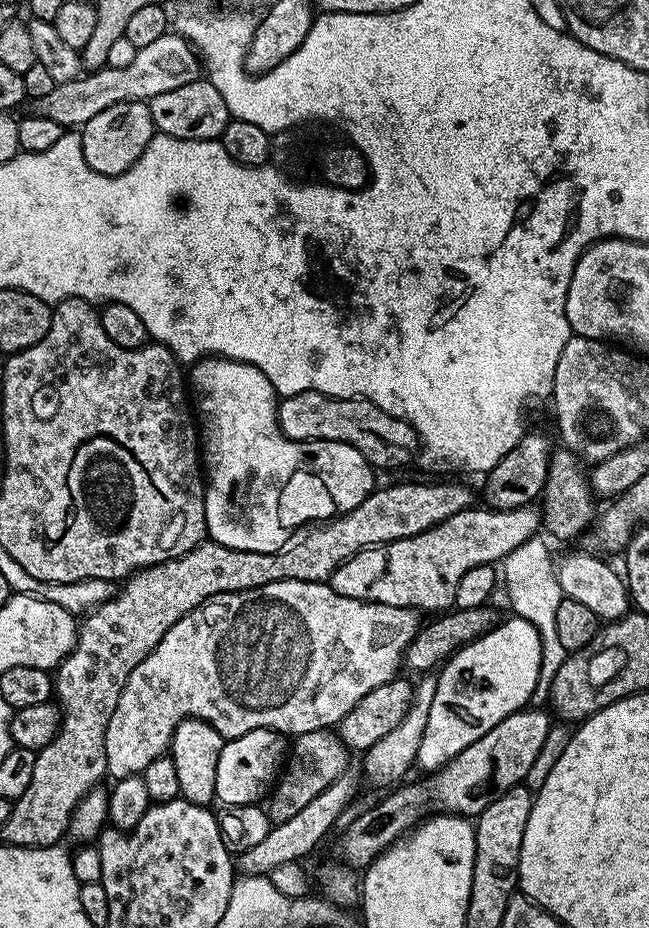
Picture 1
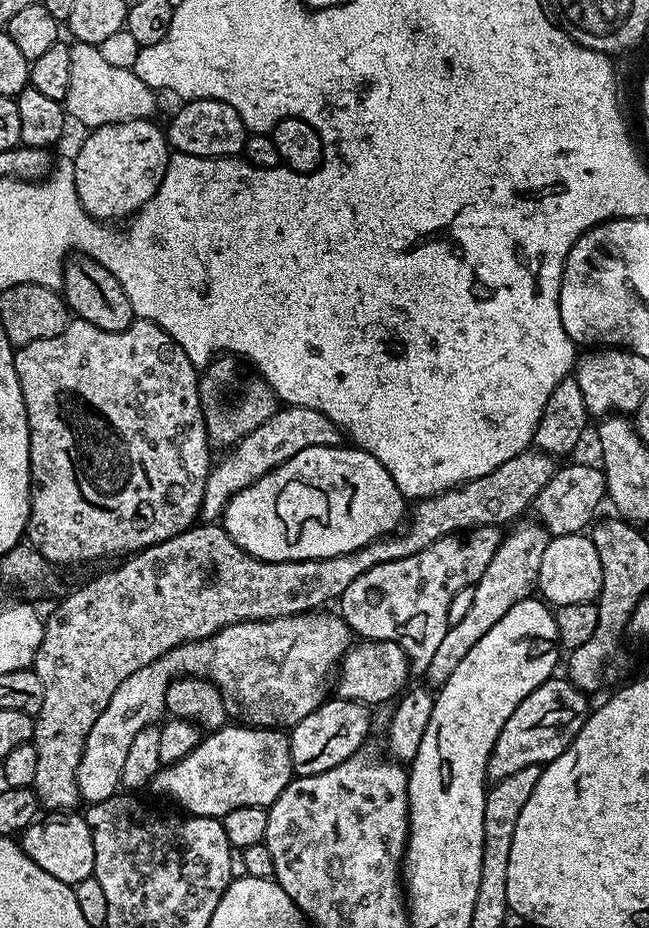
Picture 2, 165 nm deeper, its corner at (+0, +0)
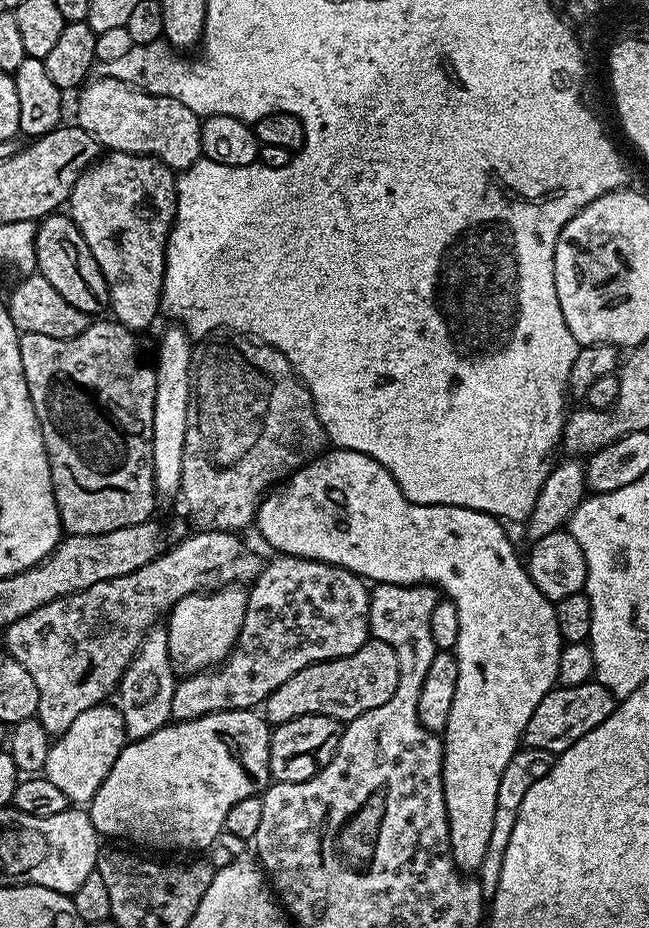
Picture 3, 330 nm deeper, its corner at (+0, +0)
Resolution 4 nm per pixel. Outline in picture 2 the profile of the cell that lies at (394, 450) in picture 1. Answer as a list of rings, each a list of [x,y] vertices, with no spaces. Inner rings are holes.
[[[289,404],[277,407],[274,415],[258,430],[241,438],[240,443],[231,449],[232,452],[220,465],[213,467],[206,478],[206,490],[202,494],[200,516],[205,521],[216,522],[224,515],[224,508],[234,494],[238,494],[246,486],[250,486],[267,472],[273,472],[283,460],[288,460],[298,450],[306,450],[310,446],[334,448],[341,443],[342,433],[334,421],[326,418],[313,408]]]

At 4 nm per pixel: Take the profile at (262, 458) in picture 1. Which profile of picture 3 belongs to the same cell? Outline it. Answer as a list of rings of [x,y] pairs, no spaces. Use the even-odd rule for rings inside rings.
[[[337,447],[325,451],[309,464],[305,464],[303,468],[299,468],[297,472],[292,473],[283,486],[273,487],[261,499],[260,507],[256,509],[254,521],[254,528],[260,531],[261,538],[270,547],[276,548],[272,550],[277,553],[285,556],[301,556],[304,560],[320,560],[324,564],[337,564],[339,568],[350,570],[368,582],[431,584],[433,588],[443,593],[447,599],[454,602],[454,606],[458,610],[458,642],[454,649],[454,655],[458,662],[458,687],[454,689],[454,702],[450,705],[450,718],[446,722],[442,733],[444,746],[442,782],[444,783],[444,797],[446,798],[452,861],[461,870],[479,870],[482,866],[482,858],[486,858],[486,850],[490,846],[490,830],[494,830],[494,810],[498,802],[498,778],[502,778],[502,770],[506,770],[506,762],[510,762],[510,758],[517,748],[521,747],[526,722],[530,722],[530,714],[534,714],[538,702],[542,702],[544,695],[551,692],[557,683],[558,658],[562,647],[553,601],[547,600],[542,594],[542,590],[538,590],[538,586],[534,586],[534,582],[528,576],[527,567],[522,563],[522,556],[516,553],[516,548],[512,545],[512,540],[508,537],[508,532],[503,527],[507,528],[497,517],[491,516],[489,512],[479,512],[478,510],[470,510],[462,506],[450,506],[449,504],[415,504],[413,500],[406,498],[406,494],[402,494],[398,482],[394,482],[391,474],[377,460],[349,448]]]

